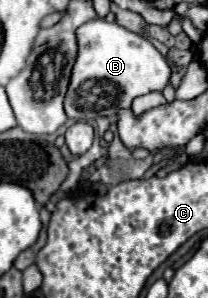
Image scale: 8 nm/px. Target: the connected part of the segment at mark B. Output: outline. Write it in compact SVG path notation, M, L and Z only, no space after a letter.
M102 18L78 28L78 58L66 92L66 114L72 120L118 120L118 112L132 106L132 100L150 92L162 92L172 78L172 66L160 50L142 34Z

